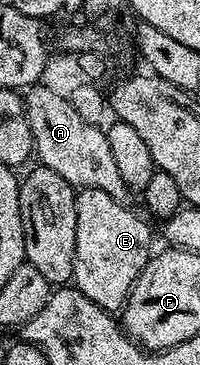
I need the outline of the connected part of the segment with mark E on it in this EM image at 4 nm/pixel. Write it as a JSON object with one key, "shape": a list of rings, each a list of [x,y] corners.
{"shape":[[[79,189],[76,194],[76,256],[72,282],[92,304],[111,312],[121,311],[126,305],[134,281],[152,257],[147,219],[141,213],[133,214],[130,208],[112,200],[108,192]]]}

